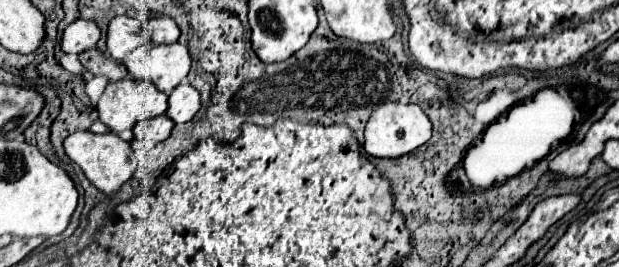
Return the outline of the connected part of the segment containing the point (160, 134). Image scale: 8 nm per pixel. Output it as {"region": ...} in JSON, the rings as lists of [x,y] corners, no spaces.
{"region":[[[161,114],[161,116],[155,116],[151,120],[143,120],[135,126],[135,138],[137,140],[153,140],[153,142],[163,142],[169,134],[171,134],[171,128],[173,128],[173,122]]]}

